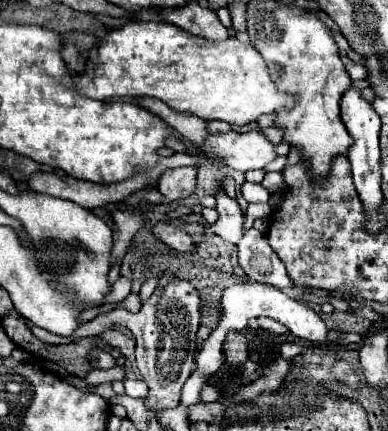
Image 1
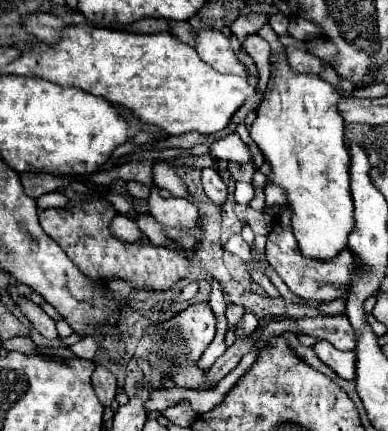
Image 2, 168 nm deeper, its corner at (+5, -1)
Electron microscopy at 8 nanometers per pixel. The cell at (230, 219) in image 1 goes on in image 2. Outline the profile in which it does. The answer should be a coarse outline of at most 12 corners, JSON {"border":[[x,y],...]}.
{"border":[[203,169],[203,189],[217,207],[227,199],[227,185],[215,169]]}

